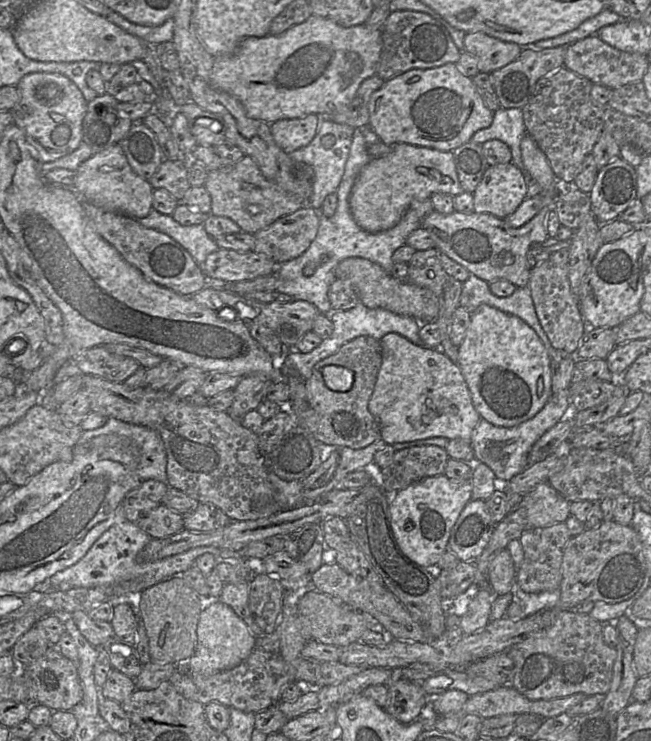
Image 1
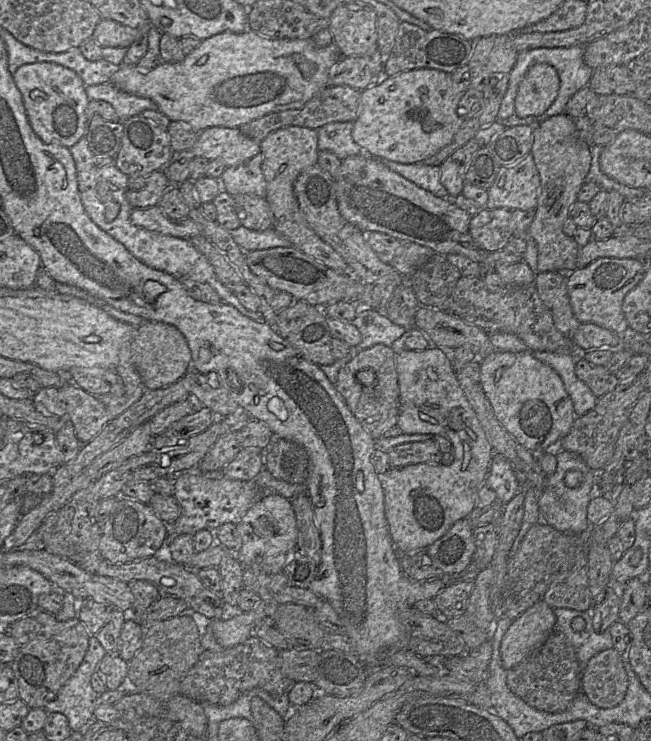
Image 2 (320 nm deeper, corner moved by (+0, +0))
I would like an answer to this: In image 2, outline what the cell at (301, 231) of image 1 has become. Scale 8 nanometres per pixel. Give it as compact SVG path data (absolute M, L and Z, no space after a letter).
M239 194L234 196L234 206L241 226L255 231L273 228L274 215L264 198Z

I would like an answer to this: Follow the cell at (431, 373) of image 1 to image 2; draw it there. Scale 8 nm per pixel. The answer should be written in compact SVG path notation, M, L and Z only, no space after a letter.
M439 347L424 350L404 350L396 353L396 371L399 385L399 410L396 425L403 434L442 435L452 444L454 459L451 464L409 464L389 468L382 477L384 511L393 543L399 554L425 549L458 520L466 517L475 508L478 491L484 484L490 462L495 453L485 436L476 413L466 399L456 378L449 351Z

